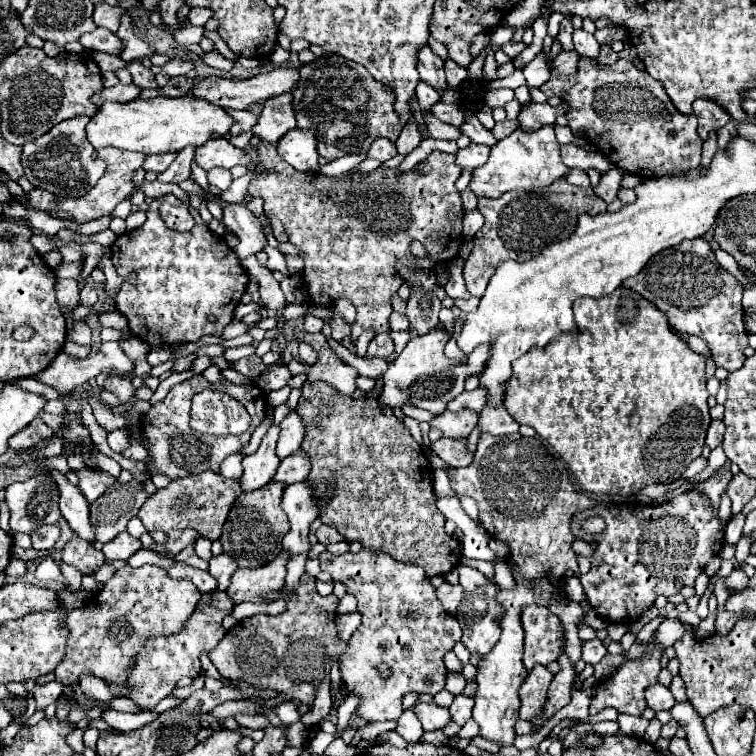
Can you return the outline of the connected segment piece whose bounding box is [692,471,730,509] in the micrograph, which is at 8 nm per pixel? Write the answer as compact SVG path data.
M723 471L716 477L713 476L710 479L695 484L692 490L701 490L704 492L711 502L711 508L718 509L721 494L726 490L730 481L723 480Z

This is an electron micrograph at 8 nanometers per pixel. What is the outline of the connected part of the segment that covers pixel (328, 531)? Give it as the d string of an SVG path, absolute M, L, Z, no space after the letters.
M323 524L323 526L319 526L317 528L317 538L319 538L319 542L321 544L331 544L331 542L341 542L343 540L343 536L333 528L333 526L327 526L327 524Z

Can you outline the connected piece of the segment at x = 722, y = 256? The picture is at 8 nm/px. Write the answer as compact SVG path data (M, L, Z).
M720 248L716 249L714 253L717 258L717 262L721 264L721 267L725 268L725 270L727 270L728 272L731 272L731 274L733 274L742 285L745 285L745 276L743 276L743 272L741 272L739 265L737 264L735 259Z

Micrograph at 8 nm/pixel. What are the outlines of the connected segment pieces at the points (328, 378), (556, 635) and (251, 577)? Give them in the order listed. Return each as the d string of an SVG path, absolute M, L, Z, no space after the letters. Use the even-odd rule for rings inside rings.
M295 328L294 336L298 342L304 341L311 344L319 352L317 362L309 368L309 374L307 374L309 382L319 382L319 380L329 382L341 394L347 394L347 396L351 396L355 392L355 388L357 388L355 380L357 380L359 372L353 366L345 364L335 354L335 350L329 348L329 344L327 344L327 340L325 340L325 336L322 333L308 333Z
M529 606L521 616L525 630L525 654L523 664L527 670L533 670L535 664L547 666L549 662L559 660L565 644L565 630L549 608Z
M281 550L281 554L259 568L239 568L233 572L231 582L229 582L229 596L239 602L257 602L259 596L281 590L285 584L285 564L289 562L289 552Z

